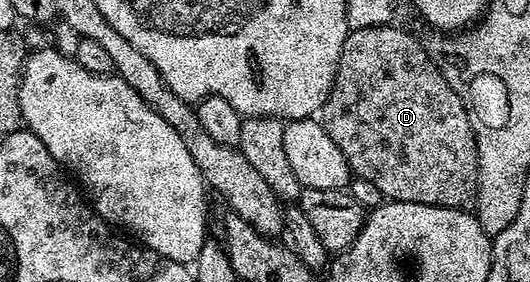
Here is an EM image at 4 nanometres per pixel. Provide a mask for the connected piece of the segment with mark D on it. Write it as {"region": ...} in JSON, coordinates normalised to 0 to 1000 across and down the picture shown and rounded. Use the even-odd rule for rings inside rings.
{"region":[[[742,92],[666,96],[658,124],[643,142],[643,184],[632,230],[628,298],[617,312],[613,358],[602,379],[602,433],[625,486],[625,500],[640,514],[647,557],[655,557],[660,610],[675,635],[700,642],[700,656],[708,656],[708,670],[715,670],[728,709],[743,720],[796,720],[815,734],[891,738],[900,716],[900,504],[881,387],[858,330],[858,316],[836,273],[832,241],[821,216],[813,216],[813,202],[802,181],[800,149],[792,135],[785,138],[775,113]]]}

